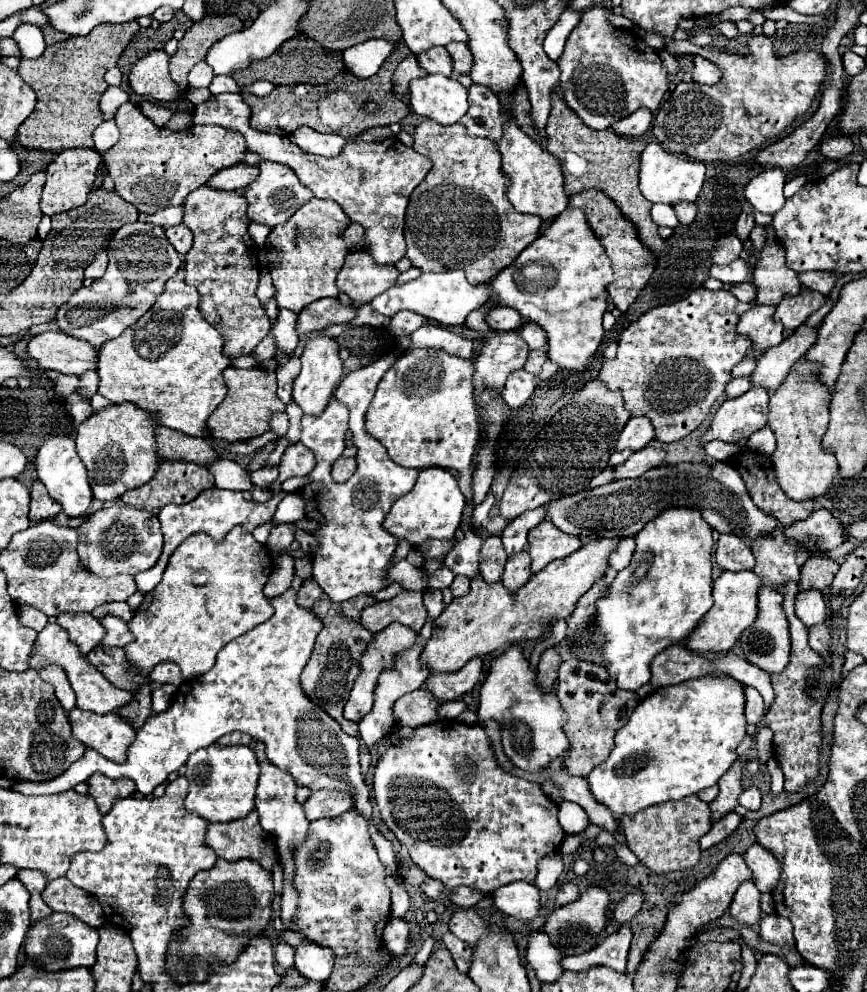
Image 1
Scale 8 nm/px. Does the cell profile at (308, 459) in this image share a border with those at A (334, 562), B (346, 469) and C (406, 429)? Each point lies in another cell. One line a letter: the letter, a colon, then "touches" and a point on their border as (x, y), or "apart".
A: touches (312, 453)
B: apart
C: apart

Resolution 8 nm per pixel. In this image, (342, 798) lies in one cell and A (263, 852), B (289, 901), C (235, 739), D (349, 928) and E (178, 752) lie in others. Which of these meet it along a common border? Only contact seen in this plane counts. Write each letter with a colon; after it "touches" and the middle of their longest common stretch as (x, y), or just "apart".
A: apart
B: touches (304, 813)
C: apart
D: touches (332, 817)
E: touches (338, 789)

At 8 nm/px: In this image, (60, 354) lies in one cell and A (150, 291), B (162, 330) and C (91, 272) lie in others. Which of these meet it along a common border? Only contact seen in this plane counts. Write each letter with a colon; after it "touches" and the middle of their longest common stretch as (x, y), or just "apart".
A: touches (79, 339)
B: touches (96, 359)
C: apart

